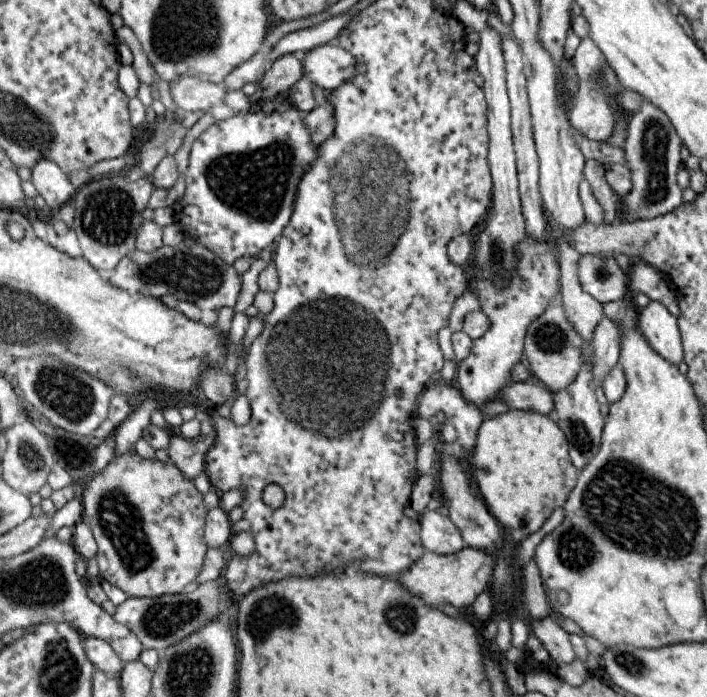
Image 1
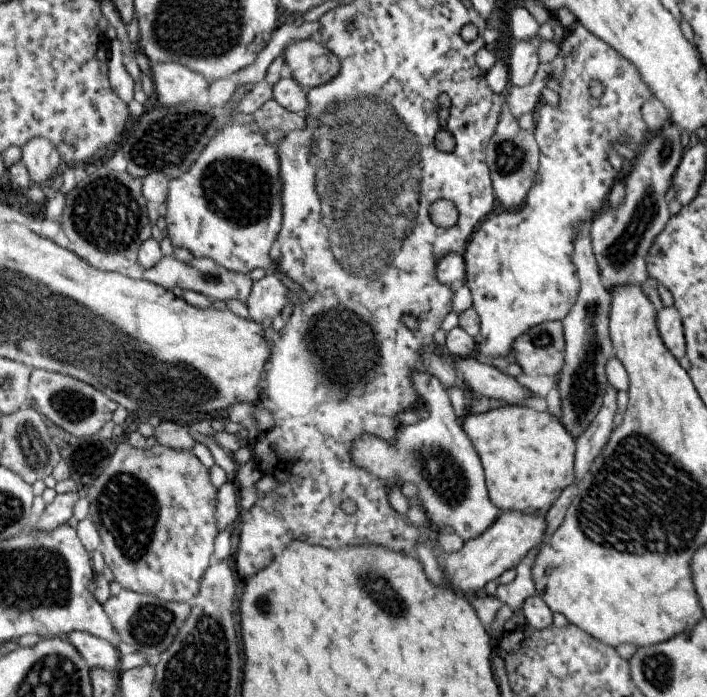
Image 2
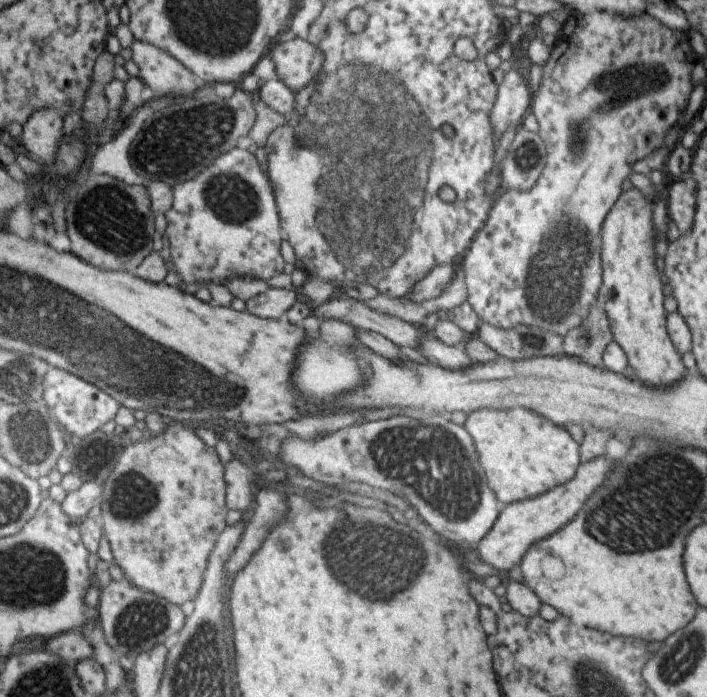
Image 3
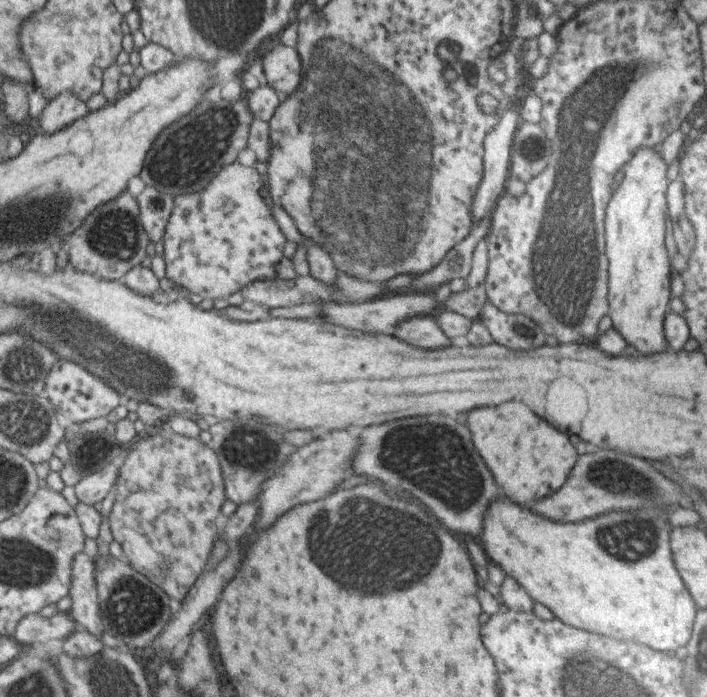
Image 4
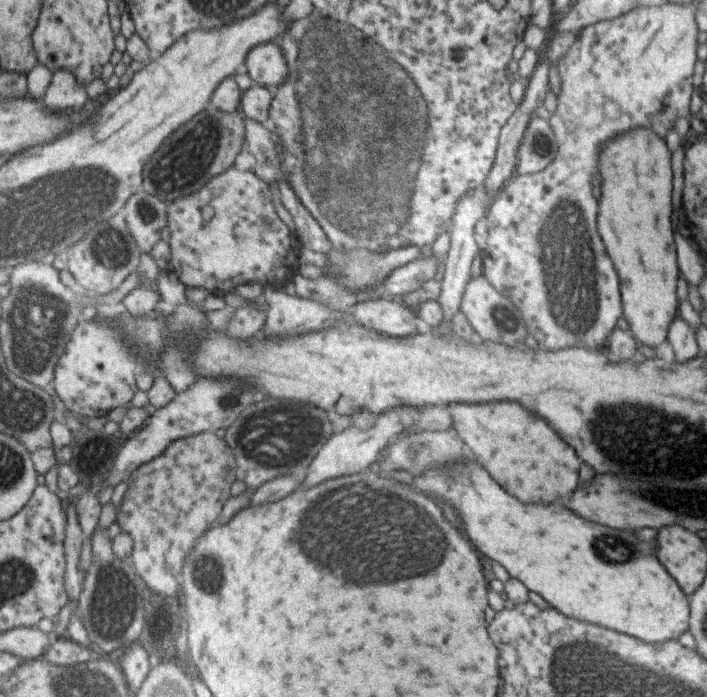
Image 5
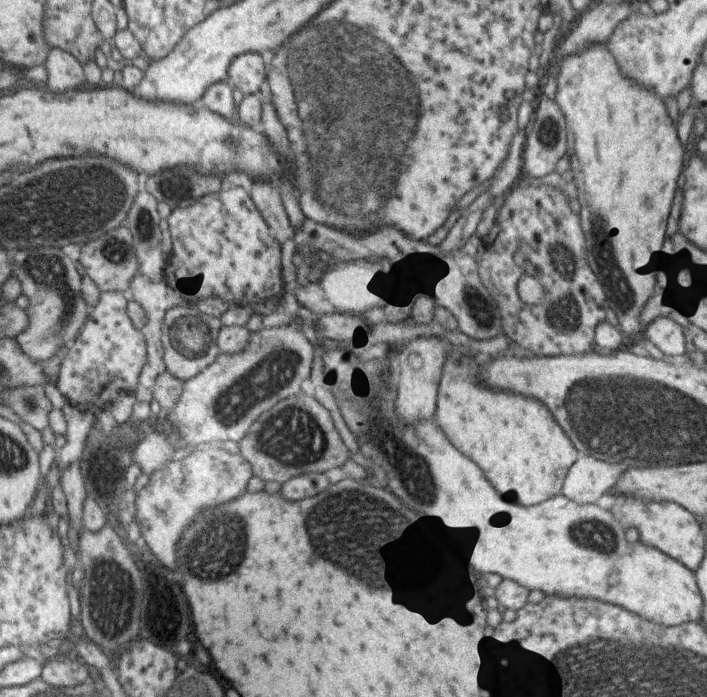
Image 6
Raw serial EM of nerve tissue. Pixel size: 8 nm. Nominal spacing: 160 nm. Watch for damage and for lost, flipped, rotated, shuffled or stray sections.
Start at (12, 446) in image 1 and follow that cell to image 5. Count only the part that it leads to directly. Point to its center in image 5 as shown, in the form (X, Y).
(5, 402)

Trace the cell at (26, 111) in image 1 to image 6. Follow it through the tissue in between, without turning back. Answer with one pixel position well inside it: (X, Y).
(70, 26)

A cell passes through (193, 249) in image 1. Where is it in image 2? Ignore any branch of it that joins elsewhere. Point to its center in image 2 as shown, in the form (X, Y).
(203, 276)

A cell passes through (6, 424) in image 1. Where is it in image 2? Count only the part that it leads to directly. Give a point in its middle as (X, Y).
(6, 381)

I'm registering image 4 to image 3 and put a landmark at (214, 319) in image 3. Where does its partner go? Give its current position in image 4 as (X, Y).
(203, 318)

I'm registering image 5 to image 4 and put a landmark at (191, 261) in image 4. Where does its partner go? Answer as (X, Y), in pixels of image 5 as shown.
(195, 257)

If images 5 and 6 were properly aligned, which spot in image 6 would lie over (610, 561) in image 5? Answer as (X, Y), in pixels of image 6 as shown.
(612, 546)

